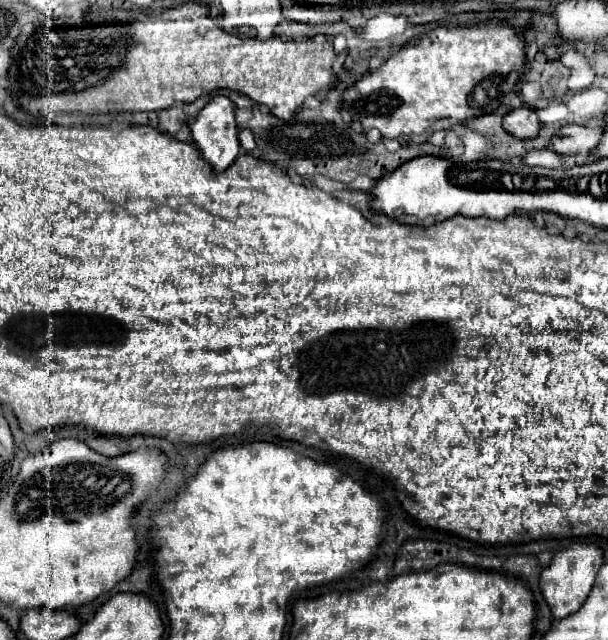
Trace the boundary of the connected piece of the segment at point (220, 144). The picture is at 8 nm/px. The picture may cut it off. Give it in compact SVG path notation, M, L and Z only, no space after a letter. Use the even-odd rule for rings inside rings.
M213 96L213 100L197 114L195 122L191 124L191 134L193 134L195 144L203 152L203 158L211 164L215 174L229 168L233 164L233 160L241 154L239 126L235 120L235 106L227 96Z

